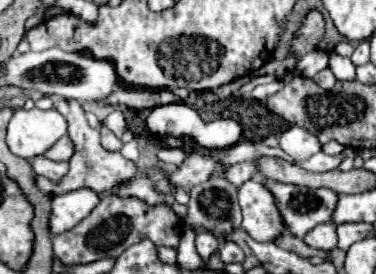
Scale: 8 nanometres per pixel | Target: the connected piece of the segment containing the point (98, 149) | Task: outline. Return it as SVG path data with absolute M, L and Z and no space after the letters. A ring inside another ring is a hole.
M55 97L53 99L53 107L69 123L69 137L75 143L75 155L73 155L69 171L67 171L67 175L63 179L59 179L59 181L53 183L51 179L45 179L41 175L35 177L35 185L37 185L39 191L43 191L49 197L55 197L55 195L61 195L61 193L69 193L69 191L87 187L87 189L93 189L95 193L103 195L109 189L113 189L115 185L119 185L119 183L123 183L123 181L127 181L127 179L131 179L131 177L135 177L139 173L135 169L135 163L129 161L129 159L125 159L121 153L111 153L111 151L103 149L103 145L99 143L101 135L87 125L87 119L85 119L85 113L83 113L83 107L79 105L79 101L75 101L75 99L67 101L67 99L57 99Z

